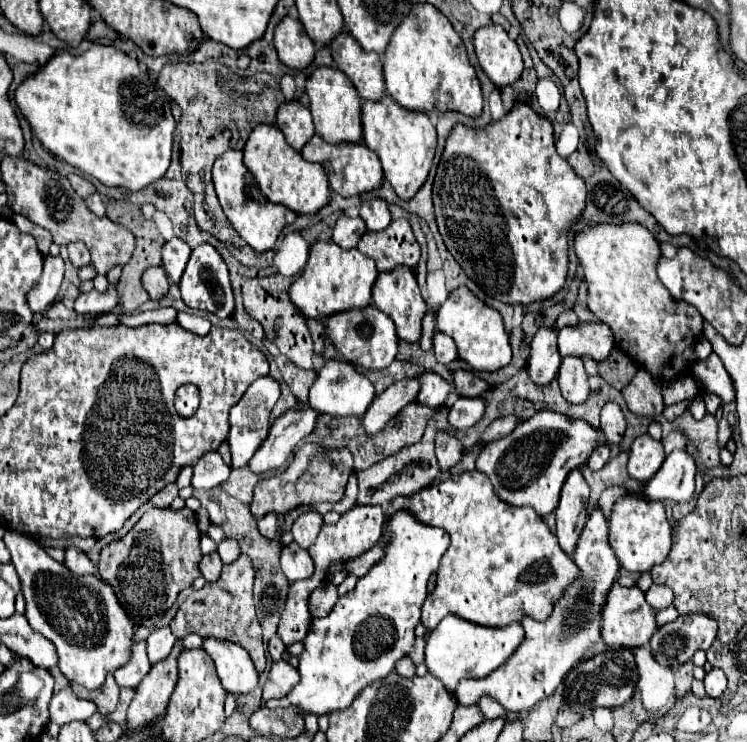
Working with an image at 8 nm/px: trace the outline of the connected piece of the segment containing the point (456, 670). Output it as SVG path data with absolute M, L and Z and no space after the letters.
M449 614L433 632L429 632L425 644L425 664L429 674L435 674L435 678L443 682L445 690L455 694L455 686L463 678L479 680L503 666L503 662L507 662L507 658L515 654L519 642L523 642L523 628L519 624L511 624L505 628L487 628L473 622L463 622L463 618L455 618L455 614Z

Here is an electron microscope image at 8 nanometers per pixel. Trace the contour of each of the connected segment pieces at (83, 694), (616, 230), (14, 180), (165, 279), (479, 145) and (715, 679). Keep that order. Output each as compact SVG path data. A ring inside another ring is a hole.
M109 674L105 684L97 690L85 690L83 686L75 686L75 682L71 682L71 688L79 698L93 700L97 704L97 712L103 716L111 714L115 710L115 706L119 704L119 686L117 686L113 674Z
M633 222L623 226L599 224L575 234L575 254L583 266L585 282L589 286L587 306L601 322L605 322L613 330L617 346L625 350L641 368L645 368L659 384L667 384L679 374L687 374L687 364L691 360L697 360L691 348L701 336L703 318L693 306L687 306L687 302L675 302L675 298L671 298L671 294L667 294L667 288L659 282L655 264L661 256L661 250L655 236L645 226Z
M21 156L3 158L1 172L3 172L3 182L7 186L5 192L9 196L11 210L27 216L31 222L49 230L55 244L69 244L75 240L85 242L85 246L91 252L91 264L95 266L99 274L107 274L117 264L121 266L127 264L135 244L133 234L117 226L115 222L111 222L107 216L103 218L95 216L85 206L85 200L75 194L75 190L71 188L71 182L65 176L61 176L59 172L41 168L29 160L23 160Z
M161 266L145 270L143 288L147 290L151 300L161 300L167 294L167 290L169 290L169 276L165 274L165 270Z
M515 102L513 108L497 122L487 124L485 128L471 128L465 124L455 124L445 140L443 156L441 162L437 164L437 174L433 182L433 194L435 194L435 220L439 226L439 234L447 246L447 250L453 254L453 258L459 262L463 272L475 280L475 284L491 298L497 298L507 304L531 304L537 300L551 298L555 292L563 288L565 276L567 276L567 232L579 220L583 208L585 208L585 198L587 198L587 188L583 178L575 174L575 170L569 166L565 158L561 158L555 150L555 136L553 136L553 126L545 116L539 116L529 104L525 102Z
M713 668L707 676L705 676L705 690L707 690L707 696L711 698L719 698L725 690L727 690L727 676L723 674L723 670L719 668Z

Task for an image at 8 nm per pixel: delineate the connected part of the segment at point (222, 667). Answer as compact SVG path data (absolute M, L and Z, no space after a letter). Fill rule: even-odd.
M207 638L203 650L213 658L217 666L217 676L227 692L239 696L255 690L259 674L245 648L241 648L235 642Z

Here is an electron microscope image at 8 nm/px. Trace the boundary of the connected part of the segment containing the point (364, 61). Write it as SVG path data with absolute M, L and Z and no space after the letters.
M345 30L335 36L335 40L329 44L329 50L337 62L337 68L351 78L361 98L379 100L385 94L379 54L365 52Z

